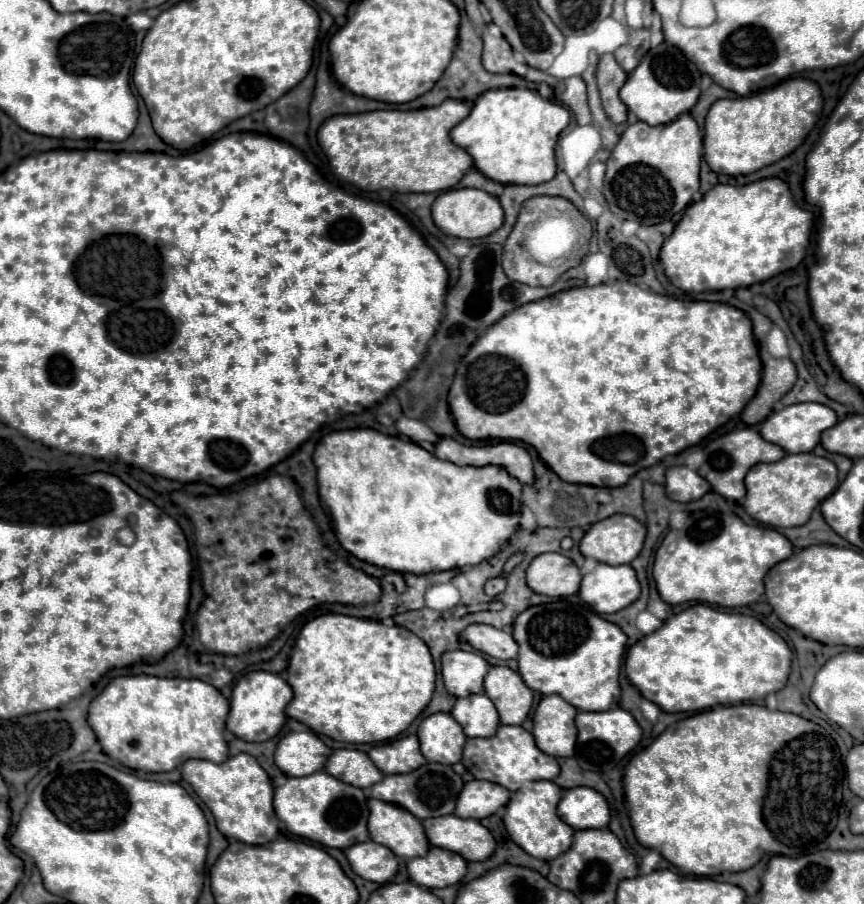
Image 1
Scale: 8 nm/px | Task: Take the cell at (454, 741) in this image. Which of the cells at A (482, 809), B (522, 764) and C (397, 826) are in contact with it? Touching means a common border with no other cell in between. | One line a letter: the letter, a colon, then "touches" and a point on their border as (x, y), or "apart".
A: apart
B: touches (463, 749)
C: apart

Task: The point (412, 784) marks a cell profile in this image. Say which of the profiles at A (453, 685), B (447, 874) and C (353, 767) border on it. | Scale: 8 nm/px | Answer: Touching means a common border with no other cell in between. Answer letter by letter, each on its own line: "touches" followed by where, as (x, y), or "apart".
A: apart
B: apart
C: touches (376, 783)

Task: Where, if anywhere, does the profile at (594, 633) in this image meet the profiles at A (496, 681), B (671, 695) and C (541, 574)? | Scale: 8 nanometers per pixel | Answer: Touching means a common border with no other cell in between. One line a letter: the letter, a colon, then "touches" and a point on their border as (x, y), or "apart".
A: touches (524, 681)
B: touches (624, 655)
C: touches (565, 596)

